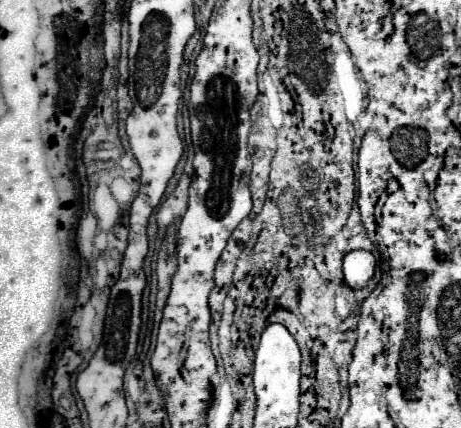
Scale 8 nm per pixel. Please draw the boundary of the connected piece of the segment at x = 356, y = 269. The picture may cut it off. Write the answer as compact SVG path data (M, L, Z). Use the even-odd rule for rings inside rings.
M349 251L343 257L343 281L351 289L363 289L369 285L375 273L375 257L371 251Z

